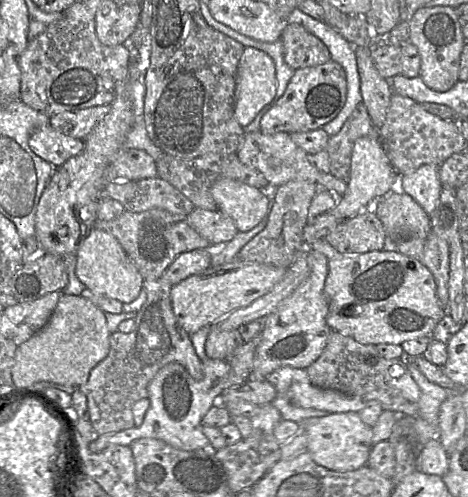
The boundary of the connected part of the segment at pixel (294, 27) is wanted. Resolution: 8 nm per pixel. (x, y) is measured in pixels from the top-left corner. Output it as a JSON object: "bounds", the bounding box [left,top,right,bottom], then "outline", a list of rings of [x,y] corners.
{"bounds":[280,23,331,70],"outline":[[[287,23],[280,40],[284,60],[294,70],[323,65],[331,60],[327,46],[302,25]]]}

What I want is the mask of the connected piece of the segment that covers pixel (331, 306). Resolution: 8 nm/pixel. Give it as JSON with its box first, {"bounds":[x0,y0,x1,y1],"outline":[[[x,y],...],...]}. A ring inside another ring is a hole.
{"bounds":[306,238,446,345],"outline":[[[323,238],[307,244],[306,249],[324,254],[328,261],[324,293],[328,303],[326,322],[332,331],[349,336],[361,344],[401,345],[407,340],[430,336],[436,324],[446,314],[436,294],[433,274],[416,258],[384,250],[342,254]]]}

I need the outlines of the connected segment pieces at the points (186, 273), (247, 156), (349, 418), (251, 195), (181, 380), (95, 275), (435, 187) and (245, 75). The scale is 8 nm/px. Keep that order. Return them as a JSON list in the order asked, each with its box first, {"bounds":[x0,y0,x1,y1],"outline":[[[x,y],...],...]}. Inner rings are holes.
[{"bounds":[160,249,211,286],"outline":[[[206,249],[183,252],[168,266],[160,279],[171,286],[176,285],[190,276],[209,269],[211,260],[211,255]]]},{"bounds":[237,131,347,195],"outline":[[[260,131],[244,134],[244,138],[238,149],[237,157],[246,166],[260,171],[271,186],[281,186],[292,180],[307,180],[317,184],[318,188],[335,191],[344,195],[347,183],[337,179],[331,173],[322,173],[310,164],[307,153],[302,150],[285,132],[264,134]]]},{"bounds":[299,413,373,471],"outline":[[[332,413],[299,424],[308,439],[307,452],[316,464],[333,471],[354,471],[367,466],[373,445],[373,430],[362,421],[358,413]]]},{"bounds":[211,178,269,232],"outline":[[[231,178],[217,179],[211,194],[219,210],[227,214],[239,232],[257,226],[269,213],[269,197],[258,188]]]},{"bounds":[89,358,230,453],"outline":[[[210,358],[202,364],[204,372],[202,380],[192,378],[177,362],[171,362],[162,367],[148,385],[150,407],[141,426],[97,436],[89,443],[91,452],[99,453],[113,445],[130,446],[142,438],[158,439],[183,451],[210,449],[210,442],[202,432],[202,418],[211,407],[217,404],[219,396],[225,390],[225,379],[230,366],[227,360]]]},{"bounds":[76,227,144,303],"outline":[[[94,227],[76,252],[76,275],[93,293],[121,303],[133,302],[139,296],[144,282],[118,240],[106,231]]]},{"bounds":[397,164,442,215],"outline":[[[424,164],[411,173],[400,175],[397,188],[412,197],[430,215],[439,204],[442,184],[439,165]]]},{"bounds":[234,47,276,127],"outline":[[[245,47],[238,68],[234,115],[242,127],[249,125],[276,94],[276,67],[265,52]]]}]

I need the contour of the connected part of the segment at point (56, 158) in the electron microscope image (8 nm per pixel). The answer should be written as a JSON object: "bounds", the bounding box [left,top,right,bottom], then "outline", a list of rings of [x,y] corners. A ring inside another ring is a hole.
{"bounds":[28,123,84,167],"outline":[[[50,123],[34,130],[28,140],[31,150],[43,160],[60,167],[69,158],[78,155],[84,149],[84,141],[70,136],[66,136],[55,130]]]}

